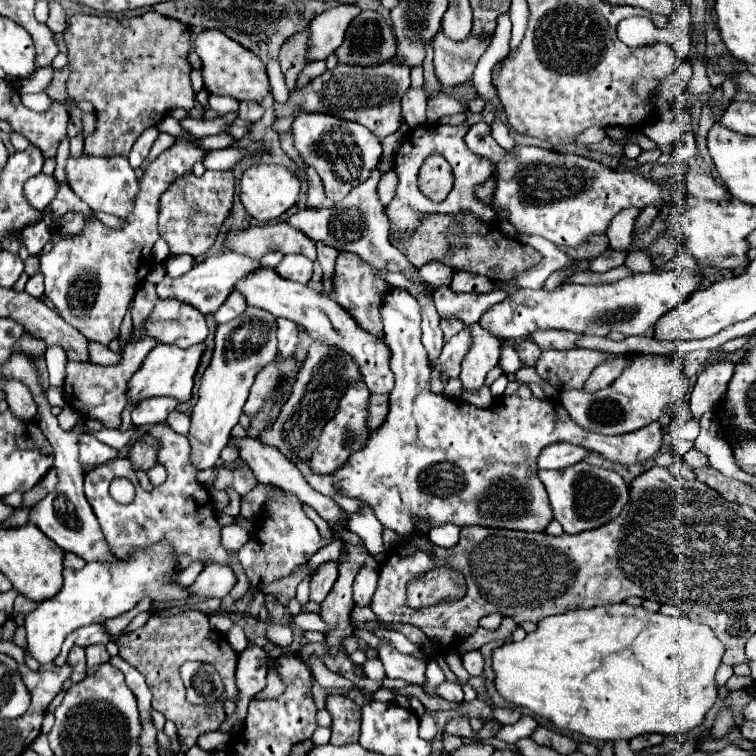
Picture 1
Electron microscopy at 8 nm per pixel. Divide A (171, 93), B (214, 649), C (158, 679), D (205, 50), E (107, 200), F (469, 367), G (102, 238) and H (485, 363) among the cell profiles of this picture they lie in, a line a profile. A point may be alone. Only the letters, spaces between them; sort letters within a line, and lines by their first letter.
A
B C
D
E
F H
G

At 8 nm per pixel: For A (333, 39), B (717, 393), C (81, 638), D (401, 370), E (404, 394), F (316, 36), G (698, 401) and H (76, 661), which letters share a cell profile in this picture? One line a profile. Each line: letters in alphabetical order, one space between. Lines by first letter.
A F
B G
C
D E
H

